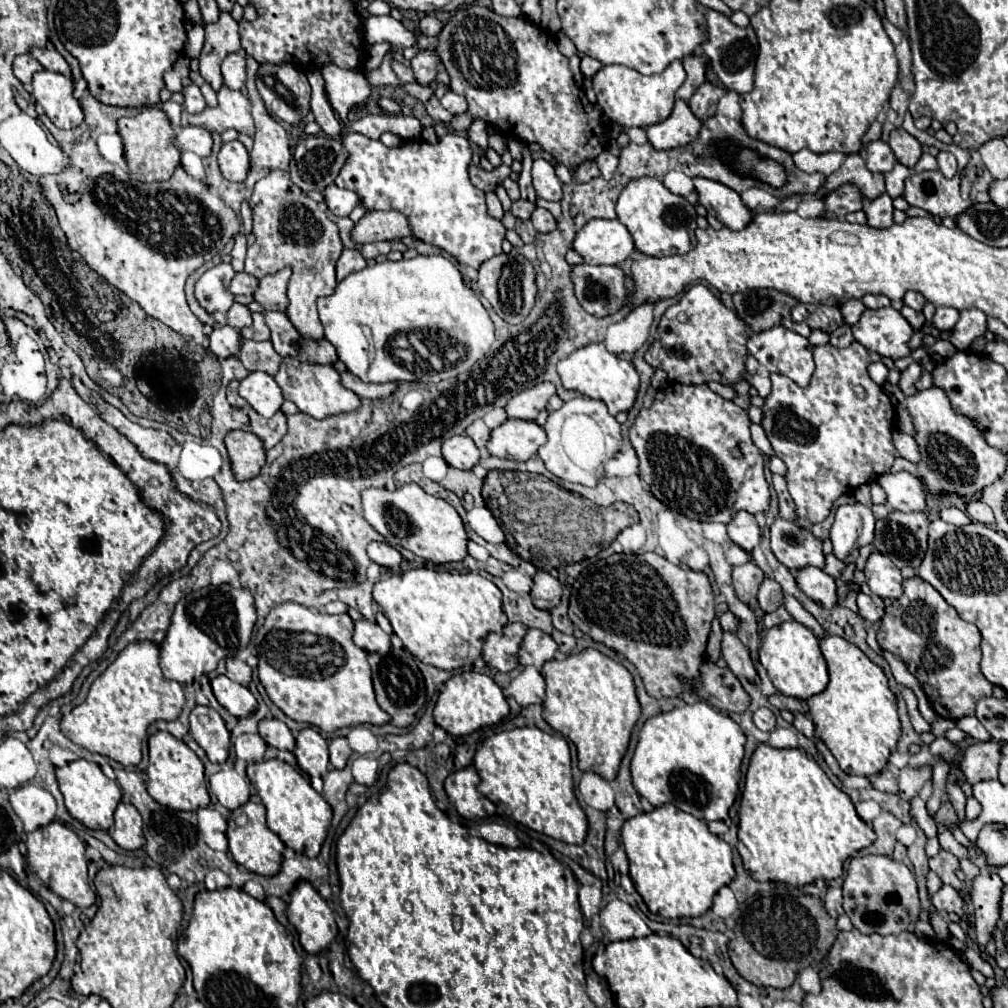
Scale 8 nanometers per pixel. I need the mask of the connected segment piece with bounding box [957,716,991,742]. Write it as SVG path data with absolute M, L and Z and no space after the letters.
M967 716L967 718L957 720L957 728L961 728L965 734L969 734L971 738L975 738L975 740L979 740L979 742L991 740L991 736L987 734L987 730L983 728L983 724L981 724L975 716Z

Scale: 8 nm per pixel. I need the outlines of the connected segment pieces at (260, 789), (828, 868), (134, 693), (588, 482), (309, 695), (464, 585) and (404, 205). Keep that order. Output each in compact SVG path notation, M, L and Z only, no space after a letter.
M265 760L247 766L247 776L267 808L267 828L275 832L291 850L315 858L331 824L331 806L317 794L311 784L287 762Z
M759 744L755 748L747 768L737 836L737 850L751 878L759 882L785 882L791 886L805 886L815 880L839 878L845 860L875 842L873 828L857 816L851 798L827 778L827 774L819 768L809 752L803 748L777 750L769 744Z
M137 640L121 650L107 670L91 684L85 702L63 716L61 732L89 752L109 756L123 766L137 766L141 762L147 726L155 720L175 720L185 704L183 686L163 678L159 652L161 646L151 640Z
M577 396L551 412L543 430L547 432L547 442L537 454L545 468L567 482L583 486L595 486L605 476L605 460L621 448L621 424L607 412L605 402L587 396Z
M281 602L271 608L265 624L255 634L255 650L259 658L257 674L271 702L291 720L305 722L321 728L323 732L335 732L345 726L359 724L389 724L391 716L379 708L375 702L371 668L367 662L367 652L353 644L353 620L349 614L329 616L317 610L309 610L297 602Z
M427 566L407 570L377 582L373 586L373 598L383 608L383 614L389 618L393 632L401 638L403 646L423 664L431 664L441 670L457 670L461 666L473 664L481 656L485 636L503 629L499 624L499 616L503 614L499 588L491 580L485 580L473 572L459 573Z
M347 132L341 136L341 142L349 158L335 184L355 192L365 210L401 212L409 222L413 238L447 252L459 264L471 268L479 268L485 260L503 252L501 242L507 230L487 212L485 194L469 178L471 146L465 136L449 132L435 144L407 140L391 148L363 134Z

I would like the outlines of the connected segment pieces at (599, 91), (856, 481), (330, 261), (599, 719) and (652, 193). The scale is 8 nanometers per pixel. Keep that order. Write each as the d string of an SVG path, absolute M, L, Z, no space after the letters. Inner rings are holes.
M681 60L671 62L661 74L653 74L653 76L643 76L633 68L627 66L603 66L595 76L593 76L593 90L597 94L597 102L603 110L603 114L613 120L619 122L623 128L627 126L651 126L657 122L663 122L675 104L673 94L677 92L677 88L685 82L685 70Z
M853 342L847 348L835 348L831 344L815 346L813 358L815 372L809 386L801 388L783 374L771 374L773 388L761 406L761 426L775 456L787 466L783 478L795 502L795 524L805 530L823 522L831 512L831 504L841 494L849 494L861 484L875 482L881 474L889 472L893 460L899 456L891 442L895 406L885 390L867 374L867 366L881 360L881 356ZM855 386L863 386L867 396L857 398Z
M273 170L267 178L259 180L249 202L253 206L253 234L257 240L247 250L245 272L253 276L253 272L277 272L283 266L291 266L293 274L287 284L289 304L285 314L303 338L321 340L323 326L317 316L317 300L333 294L337 286L335 264L343 250L337 226L319 210L317 202L307 198L291 182L289 172L283 170Z
M593 648L571 654L565 660L545 662L541 674L547 682L547 700L543 702L545 722L577 746L579 770L613 780L627 752L633 726L641 716L633 676L619 662Z
M637 178L631 180L625 190L621 192L615 204L617 220L629 230L633 236L635 248L647 256L671 256L671 254L685 254L693 248L693 232L695 224L695 208L683 196L671 194L661 180L657 178Z

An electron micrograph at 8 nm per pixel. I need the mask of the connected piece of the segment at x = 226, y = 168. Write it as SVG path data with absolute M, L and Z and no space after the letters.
M239 140L225 142L219 150L219 170L231 182L243 182L249 172L249 154Z

